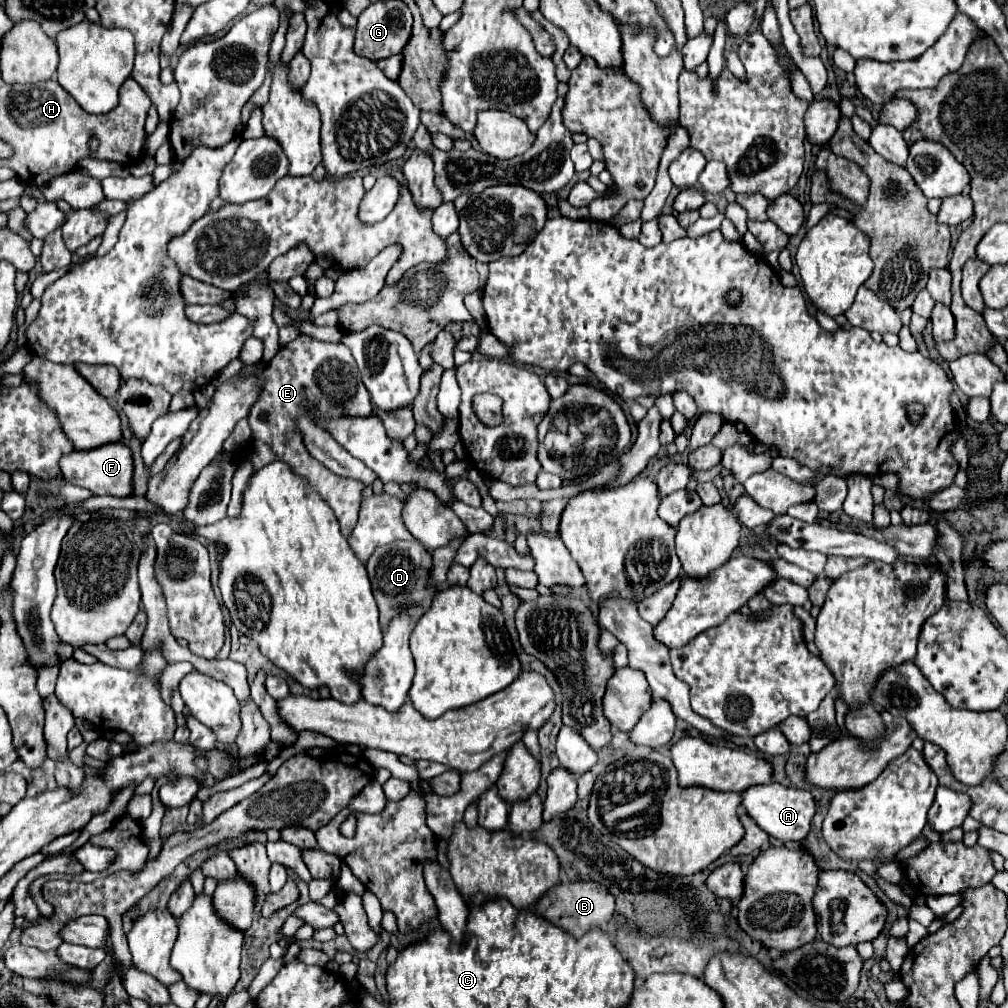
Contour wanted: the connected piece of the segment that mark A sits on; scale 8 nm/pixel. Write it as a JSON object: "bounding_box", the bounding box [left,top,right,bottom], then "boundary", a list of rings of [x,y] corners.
{"bounding_box":[740,783,814,841],"boundary":[[[766,783],[766,785],[754,785],[750,789],[744,789],[740,795],[746,813],[770,837],[776,837],[778,841],[802,841],[808,835],[812,815],[814,815],[814,801],[808,791],[790,789],[780,783]]]}

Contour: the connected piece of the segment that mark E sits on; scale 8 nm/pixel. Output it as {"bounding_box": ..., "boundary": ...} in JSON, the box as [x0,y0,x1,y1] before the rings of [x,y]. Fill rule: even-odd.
{"bounding_box":[246,333,372,537],"boundary":[[[302,333],[288,345],[280,347],[280,351],[262,371],[260,379],[260,397],[248,413],[252,439],[246,459],[252,463],[252,471],[258,471],[274,461],[284,461],[290,465],[294,475],[306,479],[308,485],[330,505],[340,523],[340,533],[348,537],[358,521],[360,493],[364,485],[356,479],[334,475],[308,453],[304,447],[304,435],[298,429],[298,417],[306,417],[310,421],[326,417],[326,421],[332,421],[340,417],[372,415],[370,395],[358,377],[358,367],[350,349],[346,349],[344,343],[324,343]]]}

